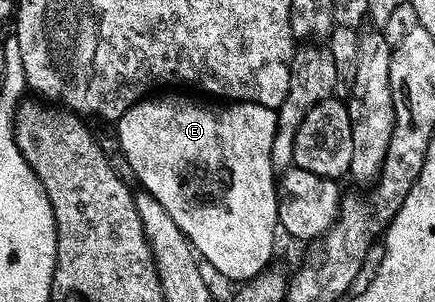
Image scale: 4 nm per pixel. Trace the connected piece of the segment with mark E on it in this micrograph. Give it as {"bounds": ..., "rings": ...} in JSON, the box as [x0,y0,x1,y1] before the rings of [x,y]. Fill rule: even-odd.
{"bounds":[117,95,279,281],"rings":[[[163,95],[160,99],[151,99],[155,97],[147,97],[142,101],[135,103],[128,109],[128,111],[124,111],[122,117],[117,121],[117,136],[119,138],[120,147],[123,150],[123,156],[127,159],[127,166],[129,168],[130,173],[136,175],[139,178],[139,187],[142,190],[148,191],[153,197],[157,197],[157,201],[161,201],[161,205],[165,205],[165,209],[169,213],[169,217],[173,217],[173,221],[177,221],[177,225],[181,229],[181,233],[185,233],[185,237],[191,243],[191,246],[195,248],[196,252],[202,253],[201,259],[204,264],[208,268],[212,267],[215,271],[220,271],[221,274],[224,275],[227,279],[239,279],[238,281],[248,281],[254,278],[255,275],[261,274],[263,271],[268,270],[271,257],[273,258],[273,254],[275,253],[274,243],[273,243],[273,229],[274,226],[279,223],[279,197],[277,194],[277,168],[271,164],[271,146],[273,145],[273,141],[275,140],[275,129],[277,126],[277,115],[272,108],[262,107],[261,105],[257,105],[256,103],[237,103],[234,101],[228,102],[226,105],[215,105],[219,107],[206,107],[203,103],[194,103],[191,99],[182,99],[179,95]]]}

